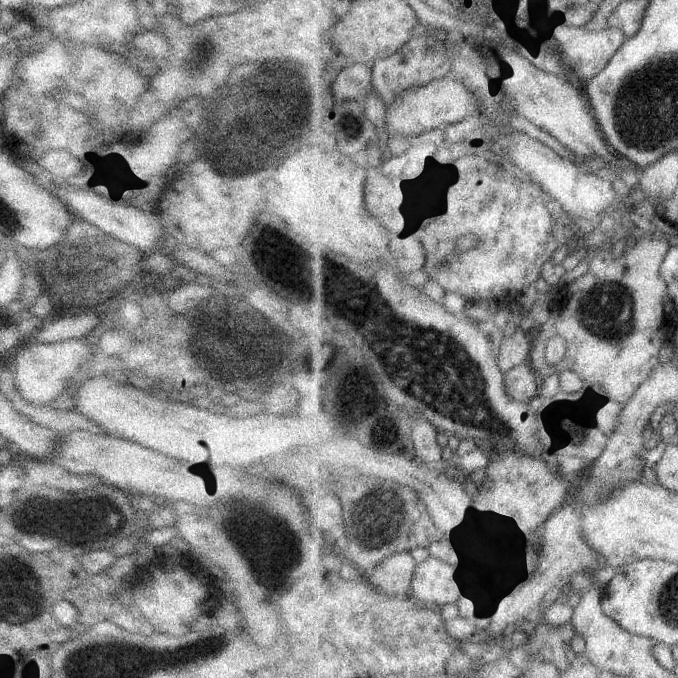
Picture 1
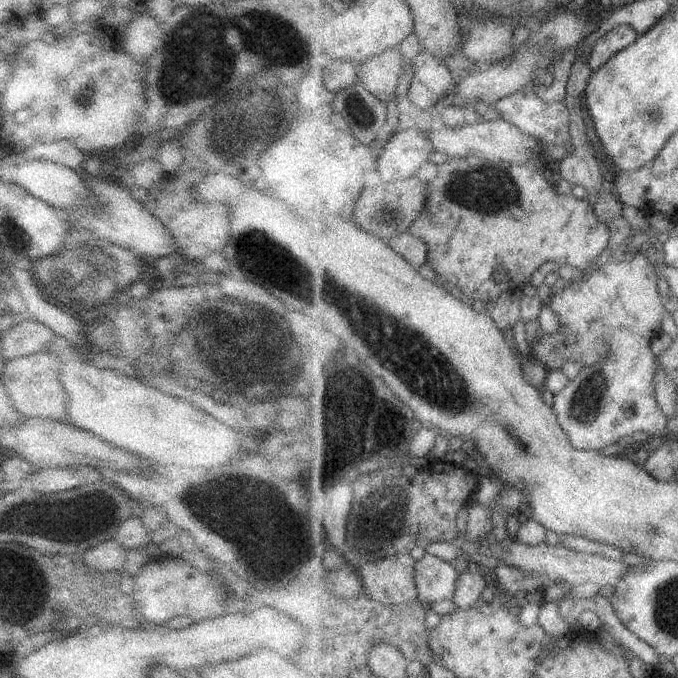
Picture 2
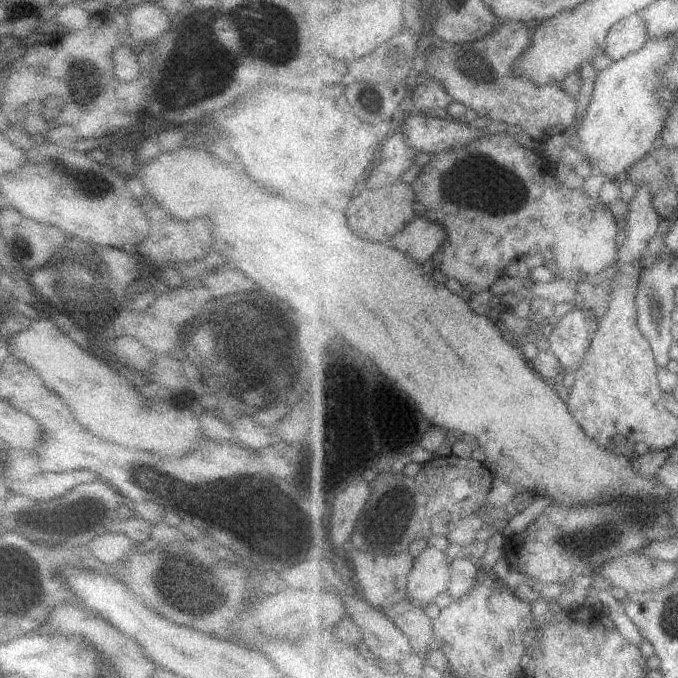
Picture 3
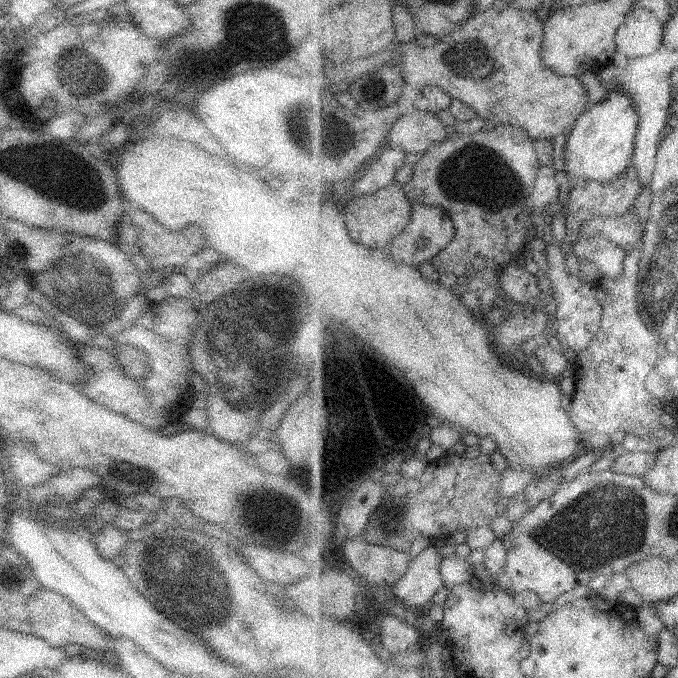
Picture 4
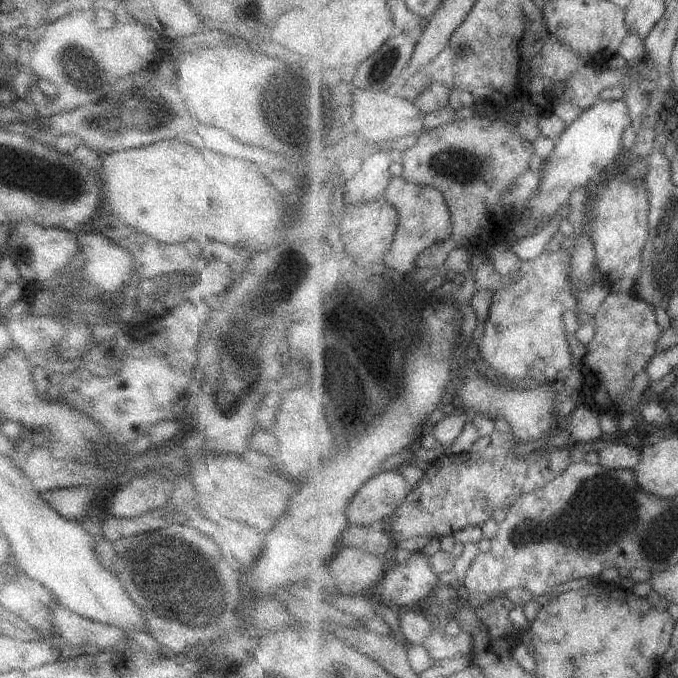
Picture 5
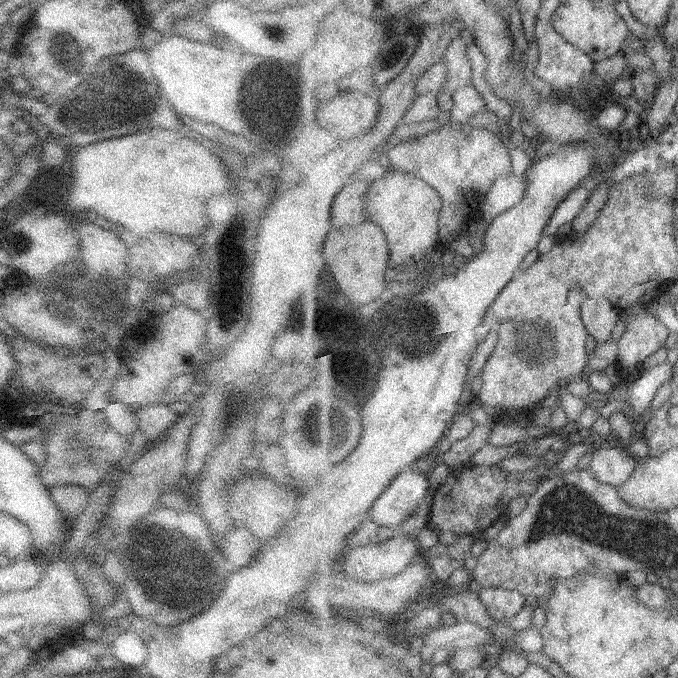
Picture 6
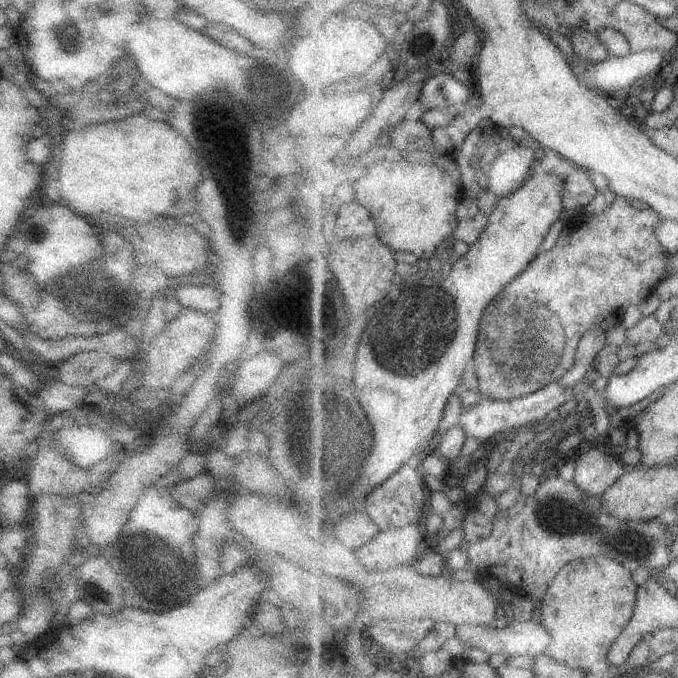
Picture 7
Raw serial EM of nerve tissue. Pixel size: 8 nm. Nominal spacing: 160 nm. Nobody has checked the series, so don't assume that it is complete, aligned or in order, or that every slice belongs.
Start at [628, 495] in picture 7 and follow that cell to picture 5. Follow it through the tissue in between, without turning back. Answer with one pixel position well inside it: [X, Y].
[673, 466]

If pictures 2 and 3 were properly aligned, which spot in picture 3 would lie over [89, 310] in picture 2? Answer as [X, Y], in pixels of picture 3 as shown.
[89, 310]

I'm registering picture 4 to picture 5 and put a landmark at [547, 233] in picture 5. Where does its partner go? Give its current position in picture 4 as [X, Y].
[548, 239]

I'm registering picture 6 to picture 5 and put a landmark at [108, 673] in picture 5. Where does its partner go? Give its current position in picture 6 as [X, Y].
[115, 665]

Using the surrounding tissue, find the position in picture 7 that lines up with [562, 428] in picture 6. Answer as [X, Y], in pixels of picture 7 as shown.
[554, 430]

